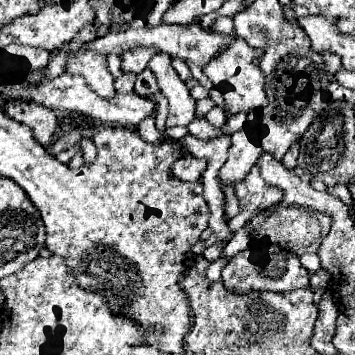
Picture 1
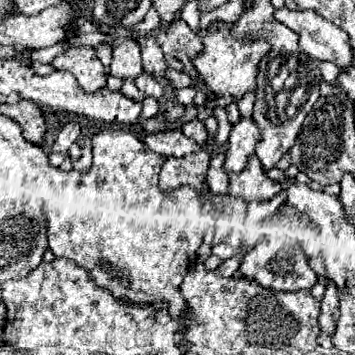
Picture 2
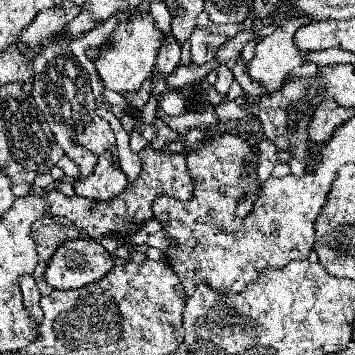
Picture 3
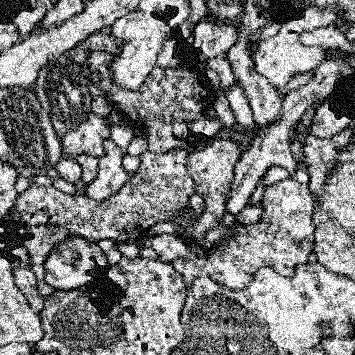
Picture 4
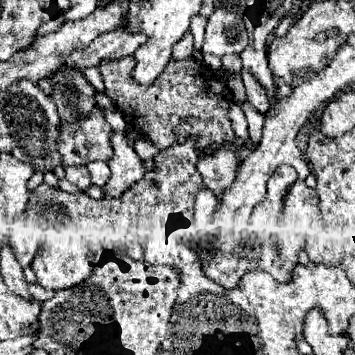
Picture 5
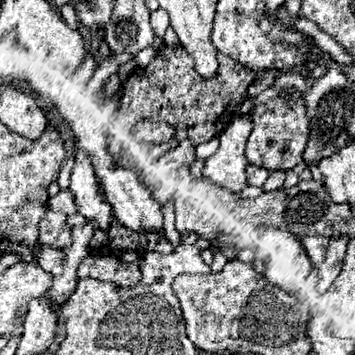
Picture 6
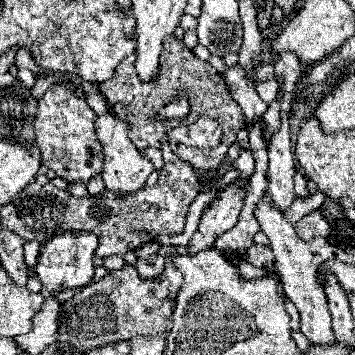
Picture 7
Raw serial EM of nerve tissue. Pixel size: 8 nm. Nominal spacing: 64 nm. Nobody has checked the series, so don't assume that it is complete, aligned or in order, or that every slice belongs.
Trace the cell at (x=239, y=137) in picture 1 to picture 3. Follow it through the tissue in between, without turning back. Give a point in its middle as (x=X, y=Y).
(x=96, y=136)

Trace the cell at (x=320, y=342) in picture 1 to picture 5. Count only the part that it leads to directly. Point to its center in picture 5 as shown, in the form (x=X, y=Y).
(x=12, y=275)

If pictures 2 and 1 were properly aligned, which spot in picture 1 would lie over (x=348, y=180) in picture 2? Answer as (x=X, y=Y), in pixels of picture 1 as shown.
(x=353, y=181)

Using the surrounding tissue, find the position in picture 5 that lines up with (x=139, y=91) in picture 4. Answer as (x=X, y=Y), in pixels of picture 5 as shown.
(x=147, y=91)

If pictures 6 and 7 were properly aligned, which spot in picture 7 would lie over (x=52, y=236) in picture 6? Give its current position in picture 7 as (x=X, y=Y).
(x=307, y=233)

